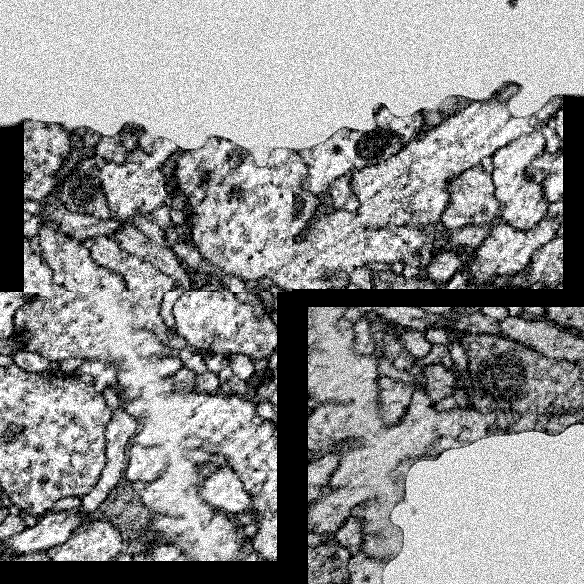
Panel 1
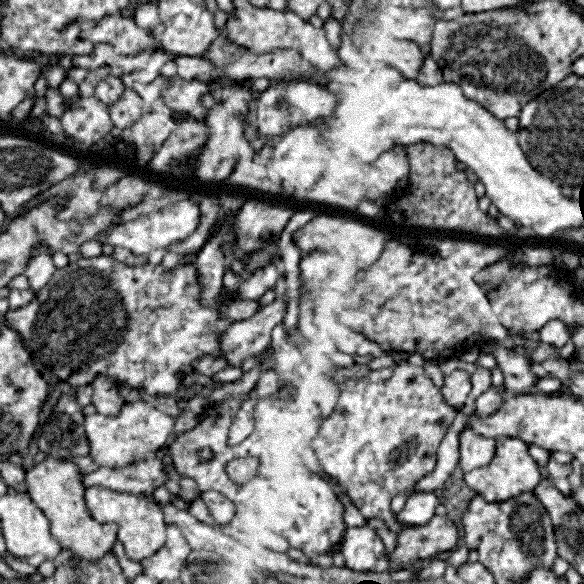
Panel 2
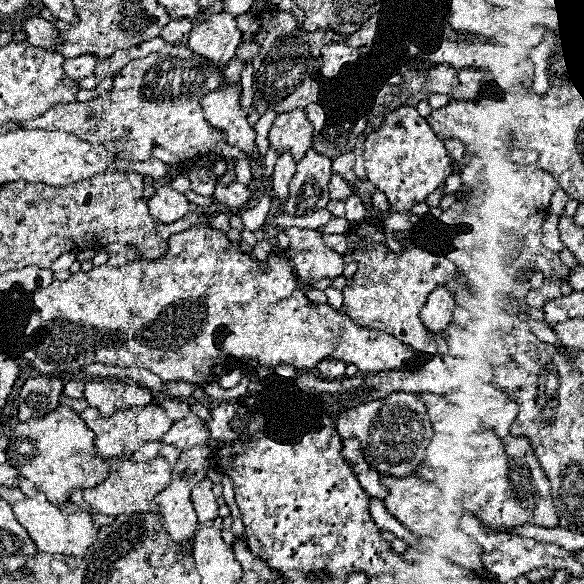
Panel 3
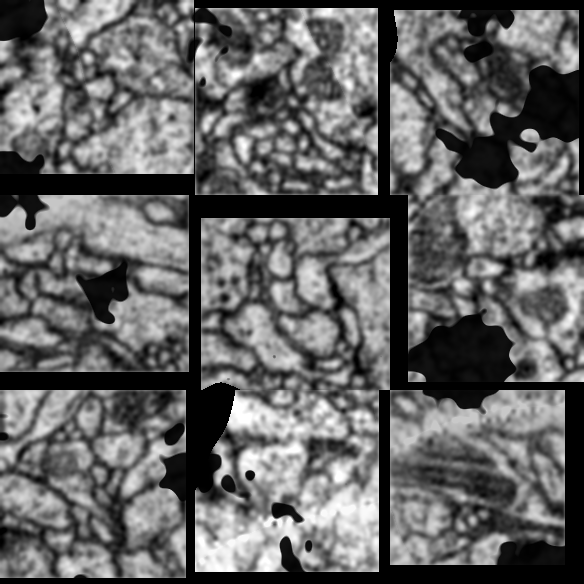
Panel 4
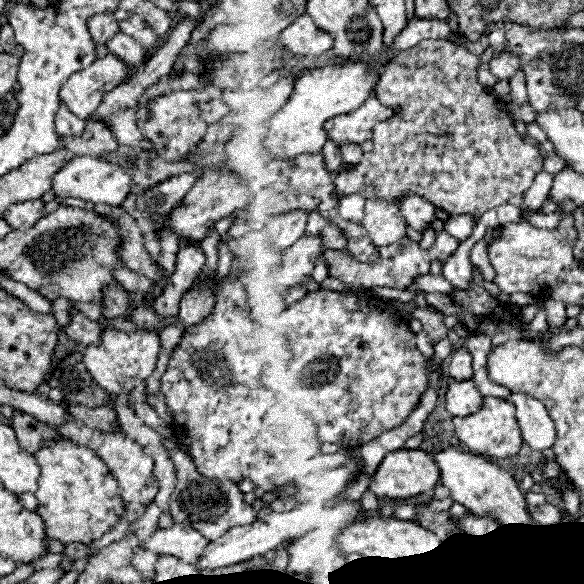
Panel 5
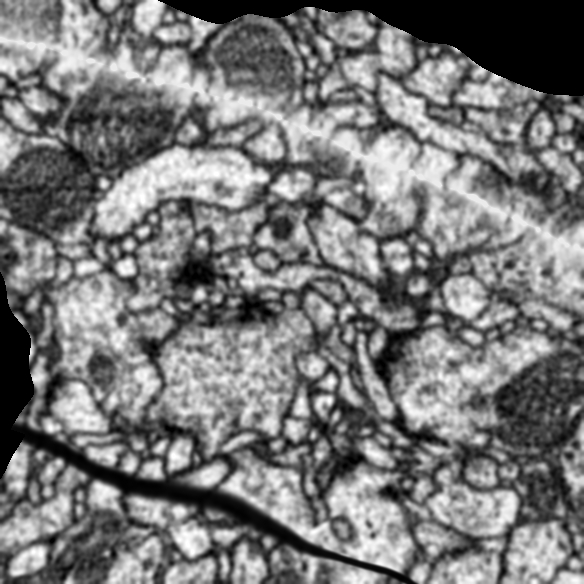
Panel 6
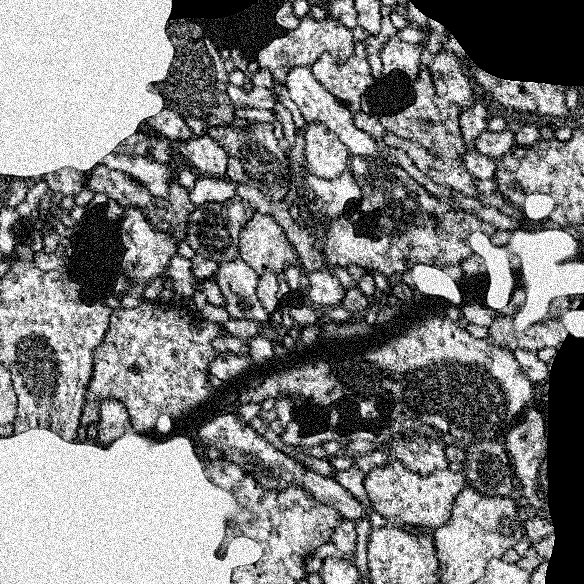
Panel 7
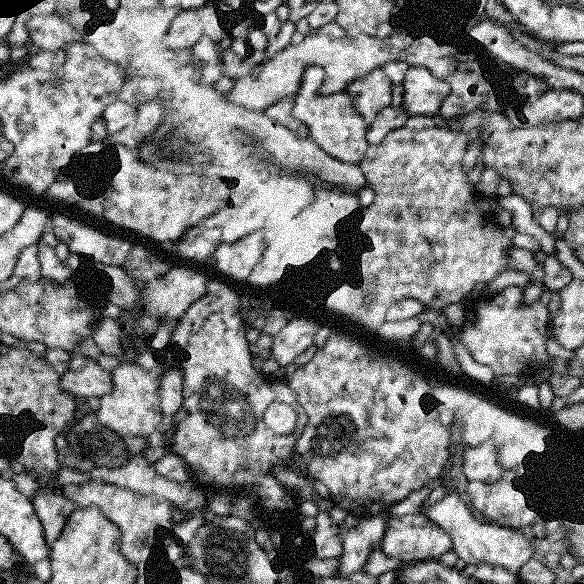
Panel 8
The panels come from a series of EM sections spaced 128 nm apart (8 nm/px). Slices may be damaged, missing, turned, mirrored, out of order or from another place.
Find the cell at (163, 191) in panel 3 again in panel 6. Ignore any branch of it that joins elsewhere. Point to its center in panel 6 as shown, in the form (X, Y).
(465, 297)

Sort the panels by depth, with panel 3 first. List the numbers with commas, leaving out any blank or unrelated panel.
3, 7, 6, 2, 1, 5, 8, 4

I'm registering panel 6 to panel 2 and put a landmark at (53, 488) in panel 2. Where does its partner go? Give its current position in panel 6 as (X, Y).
(542, 565)

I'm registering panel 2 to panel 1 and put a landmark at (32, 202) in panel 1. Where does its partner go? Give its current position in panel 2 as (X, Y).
(22, 458)

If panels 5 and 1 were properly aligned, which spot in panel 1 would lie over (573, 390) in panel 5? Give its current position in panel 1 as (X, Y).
(251, 448)

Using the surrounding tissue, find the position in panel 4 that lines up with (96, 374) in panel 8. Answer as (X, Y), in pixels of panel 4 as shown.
(107, 562)

